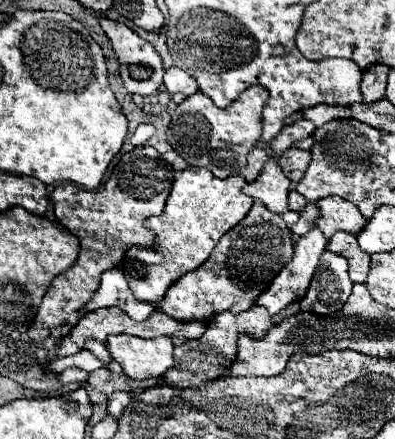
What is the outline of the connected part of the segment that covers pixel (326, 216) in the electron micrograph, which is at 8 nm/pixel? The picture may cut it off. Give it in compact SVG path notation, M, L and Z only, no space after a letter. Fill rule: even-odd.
M337 195L319 199L317 209L319 209L317 227L325 233L325 237L331 237L335 231L347 231L357 235L367 223L363 215L353 207L353 203Z

